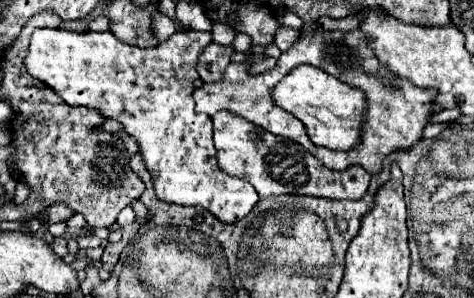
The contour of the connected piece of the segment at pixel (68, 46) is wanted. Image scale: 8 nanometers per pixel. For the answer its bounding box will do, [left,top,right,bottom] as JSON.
[25,29,259,223]

